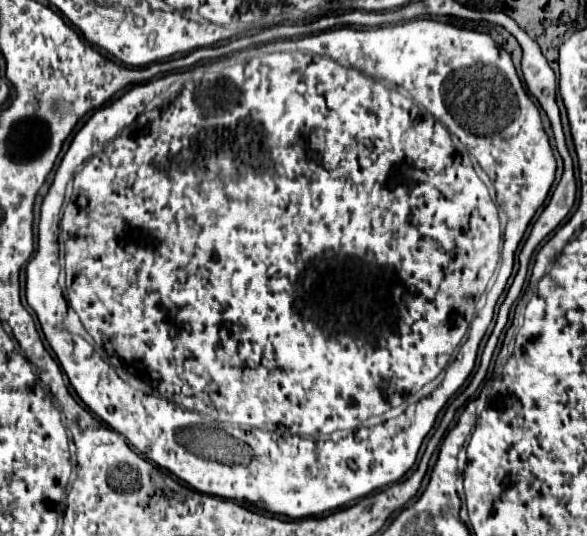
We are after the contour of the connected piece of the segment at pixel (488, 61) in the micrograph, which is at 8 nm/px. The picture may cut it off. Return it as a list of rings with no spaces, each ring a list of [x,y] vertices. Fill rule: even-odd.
[[[425,16],[425,17],[420,17],[420,18],[416,18],[416,19],[413,19],[413,20],[406,20],[406,21],[402,21],[402,22],[398,22],[398,23],[396,23],[396,24],[382,24],[382,26],[358,26],[358,27],[359,27],[359,29],[358,29],[358,30],[356,30],[356,28],[352,28],[352,27],[351,27],[351,26],[336,26],[336,28],[328,28],[328,30],[322,30],[322,32],[314,32],[314,36],[304,36],[304,37],[301,37],[301,38],[297,38],[297,39],[287,39],[287,40],[277,40],[277,41],[274,41],[274,42],[270,42],[270,43],[268,43],[268,44],[264,44],[264,45],[261,45],[261,46],[258,46],[258,47],[250,47],[250,48],[248,48],[248,49],[245,49],[245,50],[242,50],[242,51],[239,51],[239,52],[237,52],[237,53],[236,53],[236,54],[234,54],[234,55],[233,55],[233,56],[230,56],[230,57],[223,57],[223,58],[220,58],[220,59],[216,59],[216,60],[213,60],[213,61],[210,61],[210,62],[207,62],[207,63],[204,63],[204,64],[197,64],[197,65],[196,65],[196,66],[194,66],[194,67],[192,67],[192,68],[189,68],[189,69],[188,69],[188,70],[184,70],[184,71],[180,71],[180,72],[172,72],[172,73],[169,73],[169,74],[167,74],[167,75],[164,75],[164,76],[162,76],[162,77],[160,77],[160,78],[158,78],[158,80],[152,80],[152,82],[148,82],[148,84],[140,84],[140,86],[134,86],[134,88],[132,88],[132,90],[130,90],[130,92],[126,92],[126,94],[124,94],[124,96],[122,96],[122,98],[118,98],[118,100],[116,100],[116,102],[112,102],[112,104],[108,104],[108,106],[104,106],[104,108],[100,108],[100,110],[96,110],[96,112],[94,112],[94,114],[92,114],[92,118],[90,118],[90,120],[88,120],[88,122],[86,122],[86,124],[84,124],[84,126],[82,126],[82,128],[80,128],[80,130],[78,130],[78,134],[76,134],[76,136],[74,136],[74,140],[72,140],[72,144],[70,144],[70,148],[68,148],[68,152],[66,152],[66,156],[64,156],[64,158],[62,158],[62,164],[60,164],[60,166],[58,166],[58,170],[56,170],[56,174],[55,174],[55,176],[54,176],[54,182],[52,182],[52,186],[50,186],[50,192],[48,192],[48,194],[46,194],[46,198],[44,198],[44,200],[43,200],[43,202],[42,202],[42,208],[40,208],[40,222],[38,222],[38,250],[36,250],[36,254],[34,254],[34,256],[32,256],[32,260],[30,260],[30,262],[28,262],[28,266],[26,266],[26,300],[28,300],[28,304],[30,304],[30,306],[32,306],[32,310],[34,310],[34,312],[36,312],[36,316],[38,316],[38,320],[40,320],[40,326],[42,326],[42,332],[44,332],[44,336],[46,336],[46,340],[48,340],[48,344],[50,344],[50,348],[52,348],[52,350],[54,350],[54,354],[56,354],[56,358],[58,358],[58,362],[60,362],[60,366],[62,366],[62,370],[64,370],[64,372],[66,372],[66,376],[68,376],[68,380],[70,380],[70,384],[72,384],[72,388],[74,388],[74,390],[76,390],[76,394],[78,394],[78,396],[80,396],[80,400],[82,400],[82,402],[84,402],[84,404],[86,404],[86,406],[88,406],[88,408],[90,408],[90,411],[91,411],[91,412],[94,412],[94,414],[96,414],[96,415],[97,415],[97,416],[98,416],[98,417],[99,417],[99,418],[100,418],[100,419],[101,419],[101,420],[103,420],[103,421],[105,421],[105,423],[106,423],[106,424],[108,424],[108,426],[110,426],[110,428],[112,428],[112,430],[116,430],[116,432],[120,432],[120,434],[122,434],[122,436],[126,436],[126,438],[128,438],[128,442],[130,442],[130,444],[132,444],[132,446],[134,446],[134,448],[136,448],[136,450],[138,450],[138,452],[142,452],[142,454],[144,454],[144,456],[146,456],[146,458],[148,458],[148,460],[152,460],[152,462],[156,462],[156,464],[158,464],[158,466],[162,466],[162,468],[166,468],[166,470],[170,470],[170,472],[172,472],[172,474],[176,474],[176,476],[178,476],[178,478],[180,478],[180,480],[184,480],[184,482],[186,482],[186,484],[190,484],[190,486],[192,486],[192,488],[194,488],[194,490],[198,490],[198,492],[204,492],[204,494],[210,494],[210,496],[220,496],[220,498],[228,498],[228,500],[236,500],[236,502],[250,502],[250,504],[254,504],[254,506],[258,506],[258,508],[262,508],[262,510],[266,510],[266,512],[272,512],[272,514],[280,514],[280,516],[286,516],[286,518],[292,518],[292,520],[296,520],[296,518],[304,518],[304,516],[316,516],[316,514],[324,514],[324,512],[330,512],[330,510],[336,510],[336,508],[340,508],[340,506],[344,506],[344,504],[350,504],[350,502],[354,502],[354,500],[360,500],[360,498],[364,498],[364,496],[368,496],[368,494],[370,494],[370,492],[374,492],[374,490],[380,490],[380,488],[384,488],[384,486],[388,486],[388,484],[394,484],[394,482],[398,482],[398,480],[400,480],[400,478],[402,478],[402,476],[404,476],[404,477],[403,477],[403,478],[402,478],[402,479],[401,479],[401,480],[402,480],[402,481],[404,481],[404,480],[406,480],[406,478],[408,478],[408,476],[410,476],[410,474],[412,474],[412,472],[414,472],[414,470],[415,470],[415,469],[416,469],[416,468],[417,468],[417,466],[418,466],[418,463],[419,463],[419,461],[420,461],[420,460],[421,460],[421,458],[422,458],[422,456],[423,456],[423,454],[424,454],[424,452],[425,452],[425,449],[426,449],[426,447],[427,447],[427,443],[428,443],[428,441],[429,441],[429,440],[430,440],[430,438],[431,438],[431,437],[432,437],[432,436],[433,436],[433,434],[434,434],[434,433],[435,433],[435,431],[436,431],[436,429],[437,429],[437,428],[438,428],[438,426],[439,426],[439,424],[440,424],[440,422],[441,422],[441,420],[442,420],[442,418],[443,418],[443,416],[444,416],[444,414],[445,414],[445,411],[446,411],[446,408],[447,408],[447,406],[445,406],[445,407],[444,407],[444,408],[443,408],[443,409],[442,409],[442,406],[444,406],[444,404],[446,404],[446,402],[448,402],[448,398],[450,398],[450,396],[452,396],[452,394],[454,394],[454,392],[456,392],[456,390],[458,390],[458,388],[460,388],[460,386],[462,386],[462,384],[464,384],[464,382],[465,382],[465,384],[464,384],[464,385],[463,385],[463,386],[462,386],[462,387],[461,387],[461,388],[460,388],[460,389],[459,389],[459,391],[458,391],[458,393],[457,393],[457,394],[459,394],[459,393],[460,393],[460,392],[462,392],[462,391],[463,391],[463,390],[464,390],[464,389],[465,389],[465,388],[466,388],[466,386],[467,386],[467,385],[468,385],[468,384],[469,384],[469,382],[470,382],[470,381],[471,381],[471,379],[472,379],[472,377],[473,377],[473,374],[474,374],[474,373],[472,373],[472,374],[471,374],[471,375],[470,375],[470,372],[472,372],[472,368],[474,368],[474,362],[476,362],[476,364],[475,364],[475,370],[476,370],[476,369],[477,369],[477,368],[478,368],[478,366],[479,366],[479,363],[480,363],[480,360],[481,360],[481,355],[482,355],[482,352],[483,352],[483,350],[484,350],[484,347],[485,347],[485,345],[486,345],[486,342],[487,342],[487,340],[488,340],[488,338],[489,338],[489,336],[490,336],[490,334],[491,334],[491,333],[492,333],[492,330],[493,330],[493,328],[494,328],[494,326],[495,326],[495,322],[496,322],[496,318],[497,318],[497,315],[498,315],[498,311],[499,311],[499,308],[500,308],[500,306],[501,306],[501,304],[502,304],[502,303],[503,303],[503,301],[504,301],[504,300],[505,300],[505,297],[506,297],[506,294],[507,294],[507,292],[508,292],[508,289],[509,289],[509,288],[510,288],[510,286],[511,286],[511,284],[512,284],[512,282],[513,282],[513,279],[514,279],[514,277],[515,277],[515,275],[516,275],[516,274],[517,274],[517,272],[518,272],[518,270],[519,270],[519,260],[518,260],[518,255],[519,255],[519,253],[520,253],[520,251],[521,251],[521,249],[522,249],[522,247],[523,247],[523,245],[524,245],[524,242],[526,242],[526,240],[527,240],[527,238],[528,238],[528,236],[529,236],[529,235],[530,235],[530,232],[531,232],[531,229],[532,229],[532,226],[533,226],[533,224],[534,224],[534,222],[535,222],[535,220],[537,220],[537,219],[538,219],[538,217],[539,217],[539,216],[540,216],[540,214],[541,214],[541,212],[542,212],[542,210],[543,210],[543,209],[544,209],[544,208],[545,208],[545,206],[546,206],[546,205],[547,205],[547,204],[548,204],[548,202],[549,202],[549,201],[550,201],[550,198],[551,198],[551,196],[552,196],[552,194],[553,194],[553,192],[554,192],[554,190],[555,190],[555,189],[556,189],[556,186],[557,186],[557,184],[558,184],[558,182],[559,182],[559,181],[560,181],[560,178],[561,178],[561,176],[562,176],[562,174],[563,174],[563,160],[562,160],[562,158],[561,158],[561,157],[560,157],[560,155],[559,155],[559,153],[558,153],[558,151],[557,151],[557,149],[556,149],[556,146],[555,146],[555,140],[554,140],[554,136],[553,136],[553,132],[552,132],[552,129],[551,129],[551,125],[550,125],[550,122],[549,122],[549,120],[548,120],[548,117],[547,117],[547,116],[546,116],[546,114],[545,114],[545,112],[544,112],[544,111],[543,111],[543,110],[538,110],[538,108],[540,108],[540,106],[539,106],[539,104],[538,104],[538,102],[537,102],[537,101],[536,101],[536,100],[535,100],[535,98],[534,98],[534,97],[531,97],[531,98],[532,98],[532,100],[533,100],[533,102],[532,102],[532,100],[530,100],[530,98],[528,98],[528,94],[526,94],[526,90],[524,90],[524,88],[522,88],[522,82],[520,82],[520,78],[518,78],[518,74],[516,74],[516,68],[514,68],[514,64],[512,64],[512,58],[510,58],[510,54],[508,54],[508,52],[502,52],[502,56],[500,56],[500,46],[498,46],[498,44],[496,44],[496,42],[494,42],[494,40],[492,40],[492,38],[490,38],[490,36],[488,36],[488,34],[480,34],[480,32],[474,32],[474,30],[468,30],[468,29],[462,29],[462,28],[456,28],[456,26],[452,26],[452,24],[447,24],[447,23],[444,23],[444,22],[440,22],[440,21],[437,21],[437,20],[435,20],[435,19],[432,19],[432,18],[430,18],[430,19],[428,19],[428,18],[426,18],[426,16]],[[62,272],[64,272],[64,273],[65,273],[65,276],[66,276],[66,281],[65,281],[65,288],[62,288],[62,287],[61,287],[61,289],[62,289],[62,290],[63,290],[63,294],[62,294],[62,290],[60,290],[60,286],[58,286],[58,284],[59,284],[59,278],[58,278],[58,274],[61,274],[61,273],[62,273]],[[138,368],[144,368],[144,370],[146,370],[146,374],[148,374],[148,376],[146,376],[146,382],[145,382],[145,380],[144,380],[144,379],[143,379],[143,378],[141,378],[141,377],[140,377],[140,376],[137,376],[137,375],[136,375],[136,374],[132,374],[132,373],[130,373],[130,372],[127,372],[127,370],[138,370]]]

